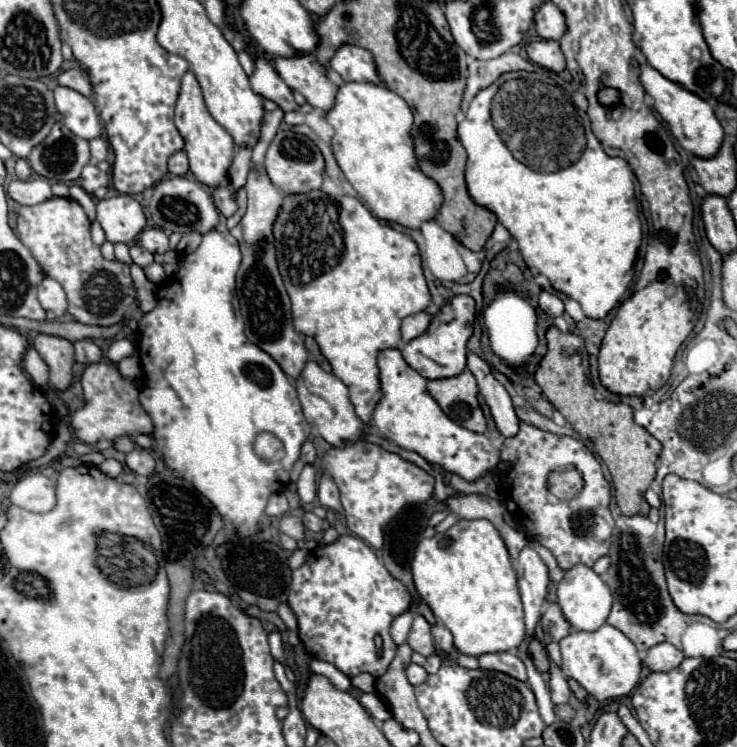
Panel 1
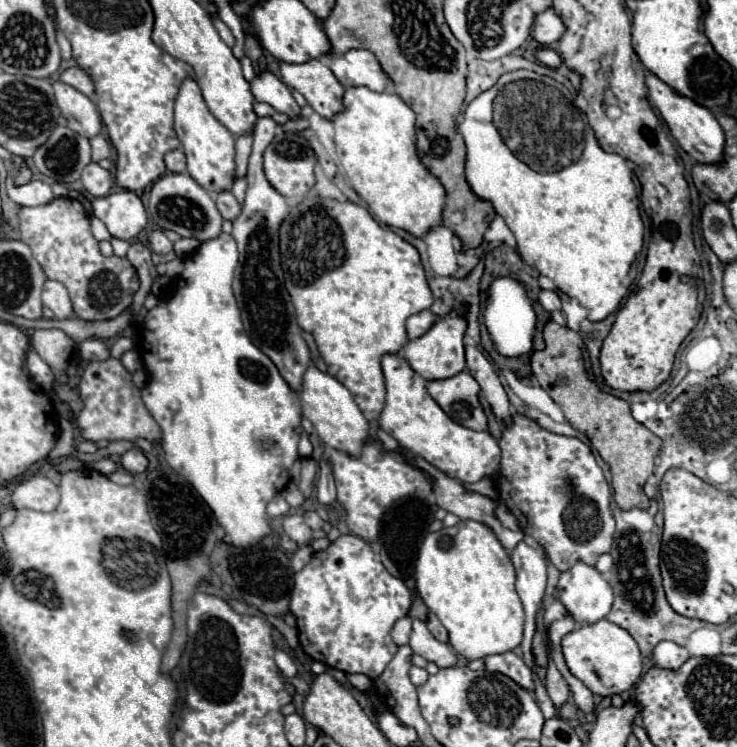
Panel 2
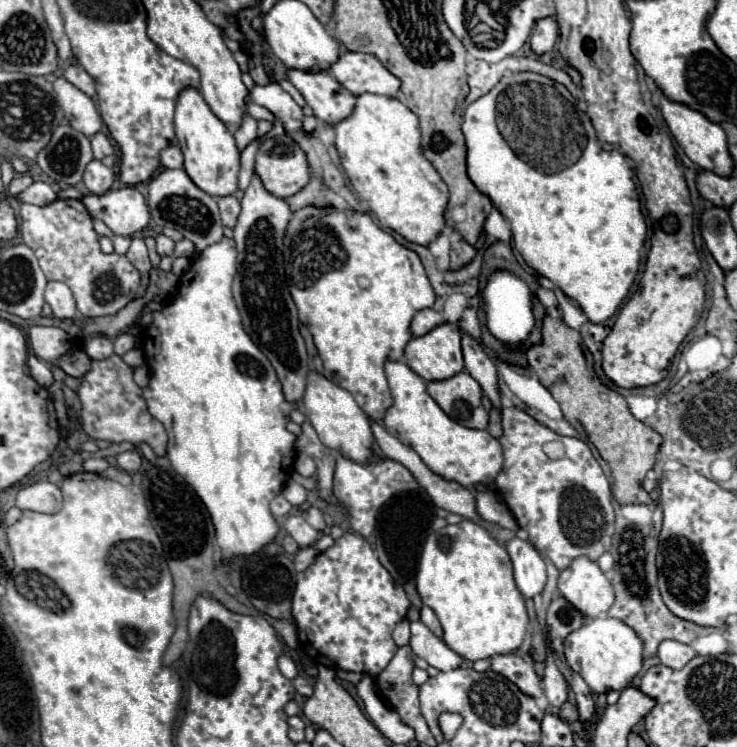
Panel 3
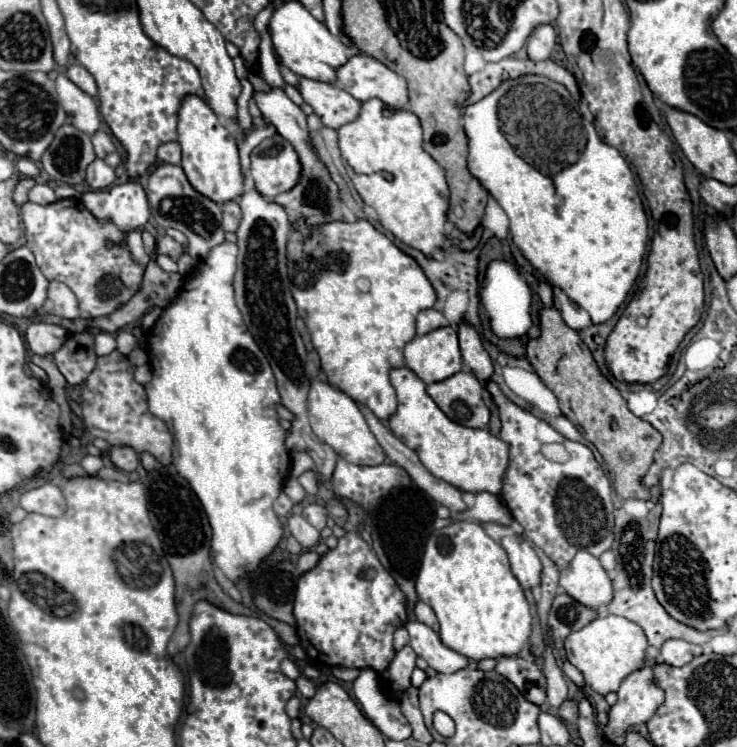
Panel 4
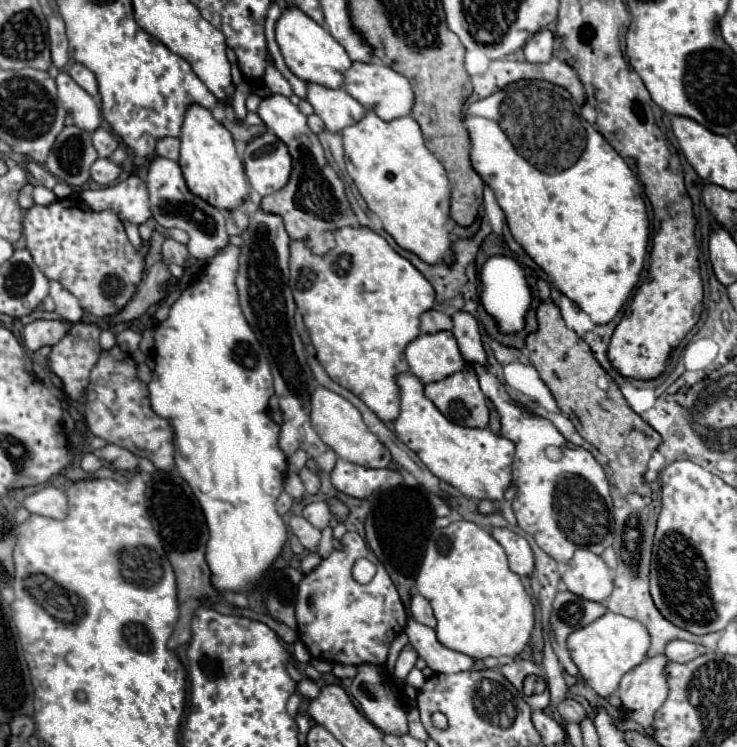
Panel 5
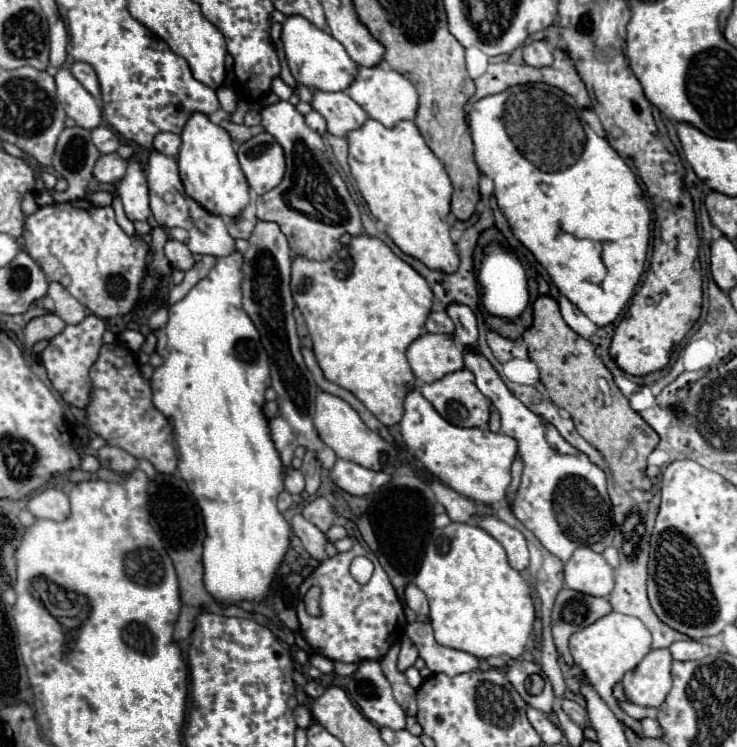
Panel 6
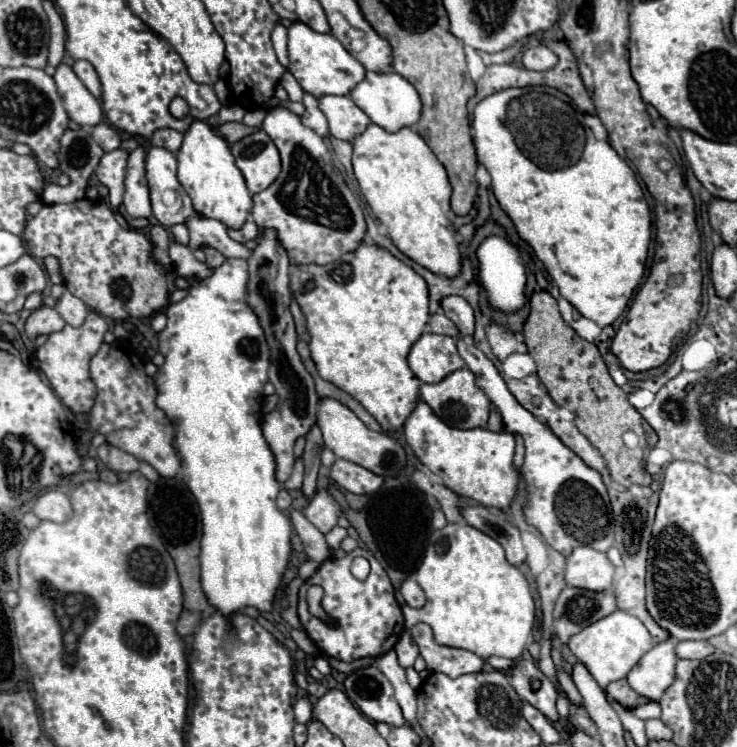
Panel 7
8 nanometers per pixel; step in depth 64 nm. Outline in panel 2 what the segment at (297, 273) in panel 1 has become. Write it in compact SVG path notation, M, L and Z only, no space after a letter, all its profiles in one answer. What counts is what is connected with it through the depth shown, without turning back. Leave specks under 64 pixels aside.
M308 194L304 198L304 210L290 212L280 228L280 254L286 290L296 306L298 326L314 336L328 374L352 392L366 420L378 420L386 398L380 360L384 354L396 354L408 342L408 316L432 306L432 292L418 250L392 230L380 226L366 208L352 202L334 202L334 216L328 216L322 198Z

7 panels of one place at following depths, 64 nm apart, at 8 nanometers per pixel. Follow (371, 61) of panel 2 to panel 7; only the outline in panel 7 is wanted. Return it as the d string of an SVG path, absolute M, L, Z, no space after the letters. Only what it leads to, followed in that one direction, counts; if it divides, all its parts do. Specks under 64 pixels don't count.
M366 72L366 78L348 96L362 112L366 112L366 116L374 124L382 126L386 132L398 132L400 128L414 126L422 112L422 104L420 104L420 96L416 94L416 88L396 72L388 72L388 74Z

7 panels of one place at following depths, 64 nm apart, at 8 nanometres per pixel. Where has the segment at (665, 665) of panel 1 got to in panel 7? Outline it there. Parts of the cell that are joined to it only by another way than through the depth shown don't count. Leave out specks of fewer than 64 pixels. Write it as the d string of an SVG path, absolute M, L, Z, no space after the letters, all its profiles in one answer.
M684 640L676 646L678 658L692 658L692 660L702 660L714 652L714 646L706 640Z

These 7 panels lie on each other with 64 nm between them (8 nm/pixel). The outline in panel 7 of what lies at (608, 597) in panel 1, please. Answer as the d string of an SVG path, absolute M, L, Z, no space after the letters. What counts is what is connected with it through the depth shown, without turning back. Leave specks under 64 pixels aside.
M588 546L574 548L566 560L566 584L584 590L610 590L614 578L614 566L604 552Z

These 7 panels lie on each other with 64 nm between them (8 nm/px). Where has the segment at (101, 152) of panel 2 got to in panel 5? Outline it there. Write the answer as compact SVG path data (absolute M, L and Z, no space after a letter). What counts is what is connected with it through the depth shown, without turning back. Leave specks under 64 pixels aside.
M96 128L96 130L92 132L92 144L94 144L94 148L96 148L96 152L98 152L100 158L108 158L108 156L118 148L116 136L110 134L110 132L104 130L104 128Z

